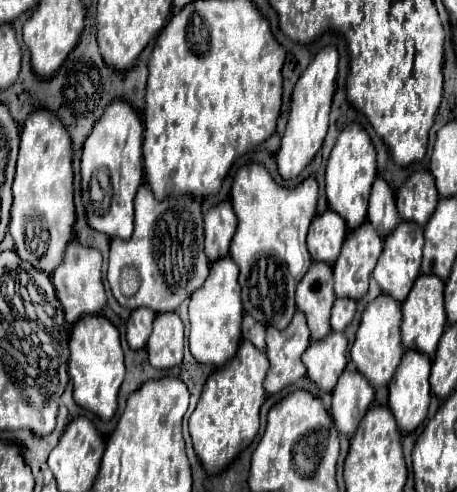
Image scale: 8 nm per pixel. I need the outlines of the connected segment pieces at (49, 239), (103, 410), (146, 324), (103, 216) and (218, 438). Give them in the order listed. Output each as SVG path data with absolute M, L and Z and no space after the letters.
M48 109L30 113L24 123L12 191L14 205L8 231L14 237L16 253L22 261L28 261L38 271L52 275L52 271L64 261L64 251L72 241L76 207L70 135L62 121Z
M86 315L74 325L70 335L68 373L74 387L74 401L104 421L112 419L118 407L118 389L124 381L124 355L120 347L120 333L104 315Z
M140 307L136 311L132 311L126 327L128 327L128 333L126 333L126 339L128 339L128 345L132 349L142 349L152 333L152 321L154 321L156 313L146 309L146 307Z
M122 99L108 105L82 151L82 201L88 211L88 225L110 237L128 239L134 231L134 195L144 179L142 142L144 124L135 109Z
M242 341L234 359L208 377L202 389L202 397L190 417L190 435L194 451L200 457L200 463L206 473L216 475L254 441L260 427L258 411L266 401L266 393L262 387L266 373L268 359L264 351L252 347L252 343L248 341Z

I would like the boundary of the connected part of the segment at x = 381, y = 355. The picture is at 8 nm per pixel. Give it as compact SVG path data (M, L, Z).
M384 293L380 297L376 297L362 313L354 345L350 349L350 357L356 365L356 369L362 375L366 375L366 379L376 389L390 383L390 379L396 373L396 367L404 355L404 347L400 341L400 323L402 323L400 303L396 303L390 295L384 295Z

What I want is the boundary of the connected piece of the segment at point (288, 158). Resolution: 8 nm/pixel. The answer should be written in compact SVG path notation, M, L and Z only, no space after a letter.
M324 47L312 63L306 67L302 77L298 79L294 93L292 93L292 107L290 107L290 119L282 137L280 151L276 153L278 171L284 179L296 179L302 169L314 159L314 155L320 151L326 131L328 131L328 113L330 103L334 95L334 81L336 81L336 69L338 67L338 51L336 47Z

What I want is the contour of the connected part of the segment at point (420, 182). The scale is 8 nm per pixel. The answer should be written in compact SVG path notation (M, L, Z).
M430 171L414 173L398 191L396 197L400 219L416 225L426 225L438 205L438 191Z

